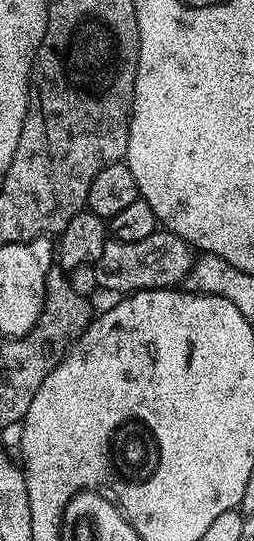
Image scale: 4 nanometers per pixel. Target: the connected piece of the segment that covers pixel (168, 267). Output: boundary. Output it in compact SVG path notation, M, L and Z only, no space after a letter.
M159 228L140 242L104 242L101 256L95 259L93 265L100 291L126 296L134 294L136 290L166 290L178 287L191 270L192 261L192 247L171 231Z

